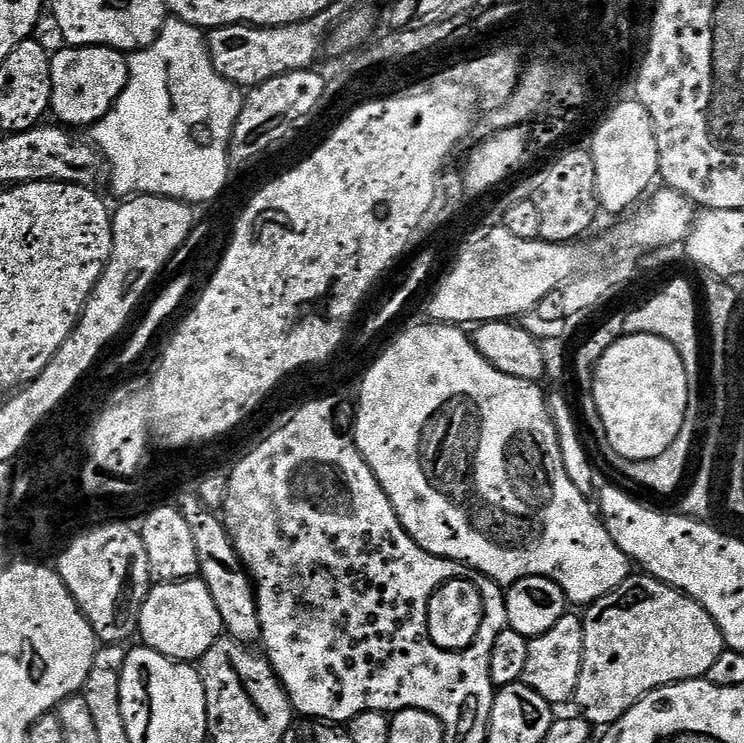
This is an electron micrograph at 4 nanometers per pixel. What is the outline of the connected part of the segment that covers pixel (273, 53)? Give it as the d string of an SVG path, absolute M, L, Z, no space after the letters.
M333 2L326 11L297 24L283 24L277 28L258 28L255 24L231 24L214 28L207 33L208 53L214 62L214 70L241 90L251 90L270 78L282 74L311 69L325 47L330 30L346 15L340 2Z

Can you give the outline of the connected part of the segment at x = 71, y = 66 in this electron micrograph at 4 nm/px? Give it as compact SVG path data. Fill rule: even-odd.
M71 46L61 47L61 52L51 53L52 65L50 66L50 112L57 116L59 123L71 126L73 129L84 128L98 123L102 117L116 104L116 99L122 94L122 90L128 84L128 56L117 48L73 48Z

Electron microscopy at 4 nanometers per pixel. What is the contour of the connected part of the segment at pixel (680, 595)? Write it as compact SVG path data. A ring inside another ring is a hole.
M633 574L629 576L626 582L622 582L622 586L618 586L613 592L606 594L602 598L598 598L593 604L587 605L585 612L588 613L583 613L582 616L584 622L582 674L578 674L578 690L576 691L574 704L575 707L580 707L577 709L593 726L600 726L600 724L604 724L603 726L615 725L616 721L622 719L641 698L662 686L707 677L710 666L714 666L714 662L718 662L718 658L726 650L724 636L718 630L714 618L710 618L708 611L697 600L692 600L685 592L680 592L677 588L671 588L669 584L663 584L661 580L656 580L647 574Z

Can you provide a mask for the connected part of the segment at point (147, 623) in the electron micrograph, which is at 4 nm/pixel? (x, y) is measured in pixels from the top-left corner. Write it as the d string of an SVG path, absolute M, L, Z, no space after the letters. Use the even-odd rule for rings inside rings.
M179 580L169 584L153 583L148 590L148 597L140 611L140 627L138 636L143 647L152 648L158 654L162 654L171 660L183 660L185 662L198 662L214 646L214 642L225 635L222 614L218 614L218 606L214 606L214 598L210 598L210 590L206 590L204 581Z

